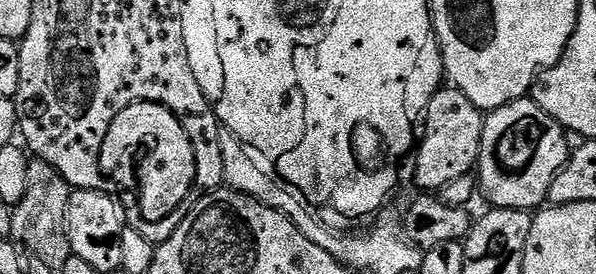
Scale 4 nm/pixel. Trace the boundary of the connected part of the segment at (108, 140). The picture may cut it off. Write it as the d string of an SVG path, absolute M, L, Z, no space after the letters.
M138 101L109 127L100 151L100 171L108 179L132 177L139 188L139 213L143 221L157 222L171 215L194 187L195 155L191 136L179 118L155 101Z

